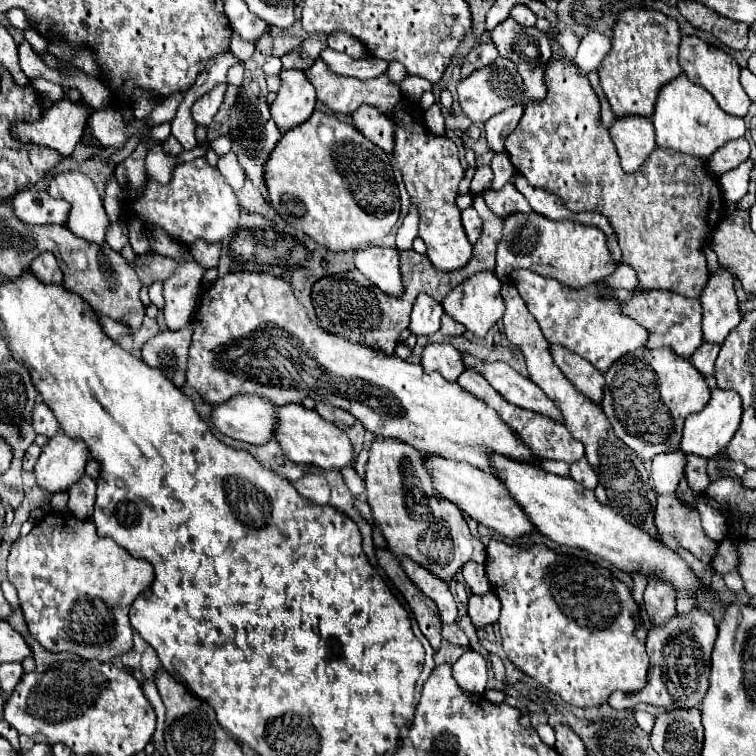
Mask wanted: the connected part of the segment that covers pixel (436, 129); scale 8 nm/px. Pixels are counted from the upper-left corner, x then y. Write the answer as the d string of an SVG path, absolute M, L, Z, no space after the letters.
M434 103L424 115L425 125L435 135L445 134L445 118L442 109Z

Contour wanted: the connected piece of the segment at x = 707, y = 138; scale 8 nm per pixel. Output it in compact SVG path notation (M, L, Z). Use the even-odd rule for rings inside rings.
M685 74L679 80L671 80L669 84L661 88L657 104L655 104L653 124L655 124L655 142L659 148L671 148L671 150L689 154L693 158L701 158L705 162L721 146L745 134L743 118L725 114L719 108L719 104L711 98L711 94L703 90L701 86L689 82Z

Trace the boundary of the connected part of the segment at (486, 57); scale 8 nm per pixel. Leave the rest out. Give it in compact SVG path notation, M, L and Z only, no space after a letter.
M493 42L473 48L473 50L465 56L465 62L461 64L461 76L467 78L471 72L475 72L475 70L479 70L479 68L495 62L495 58L497 58L497 50L495 50Z

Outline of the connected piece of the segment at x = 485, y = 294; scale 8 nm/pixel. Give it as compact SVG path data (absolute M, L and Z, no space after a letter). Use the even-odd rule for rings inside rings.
M475 274L475 278L467 278L467 282L451 290L451 294L447 294L441 304L455 322L461 322L469 332L483 338L489 332L489 328L503 316L505 306L499 290L501 290L501 282L495 274Z

